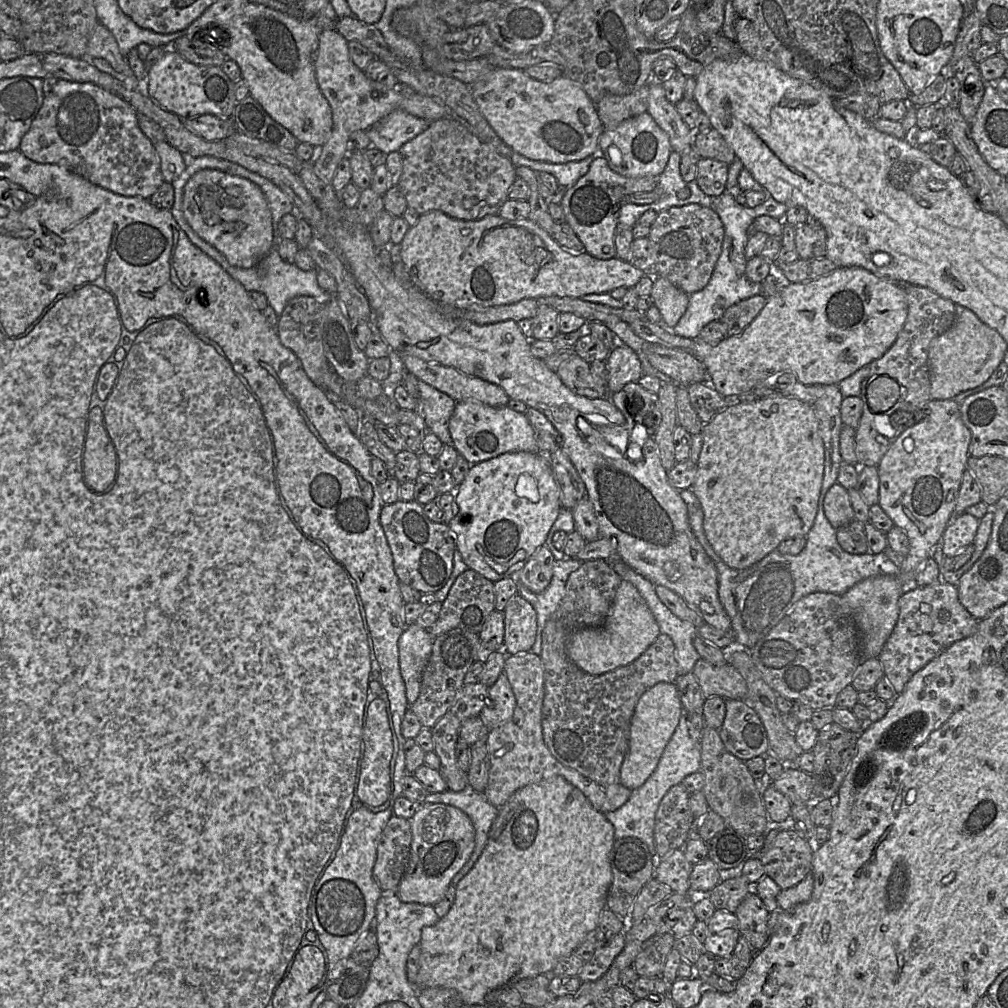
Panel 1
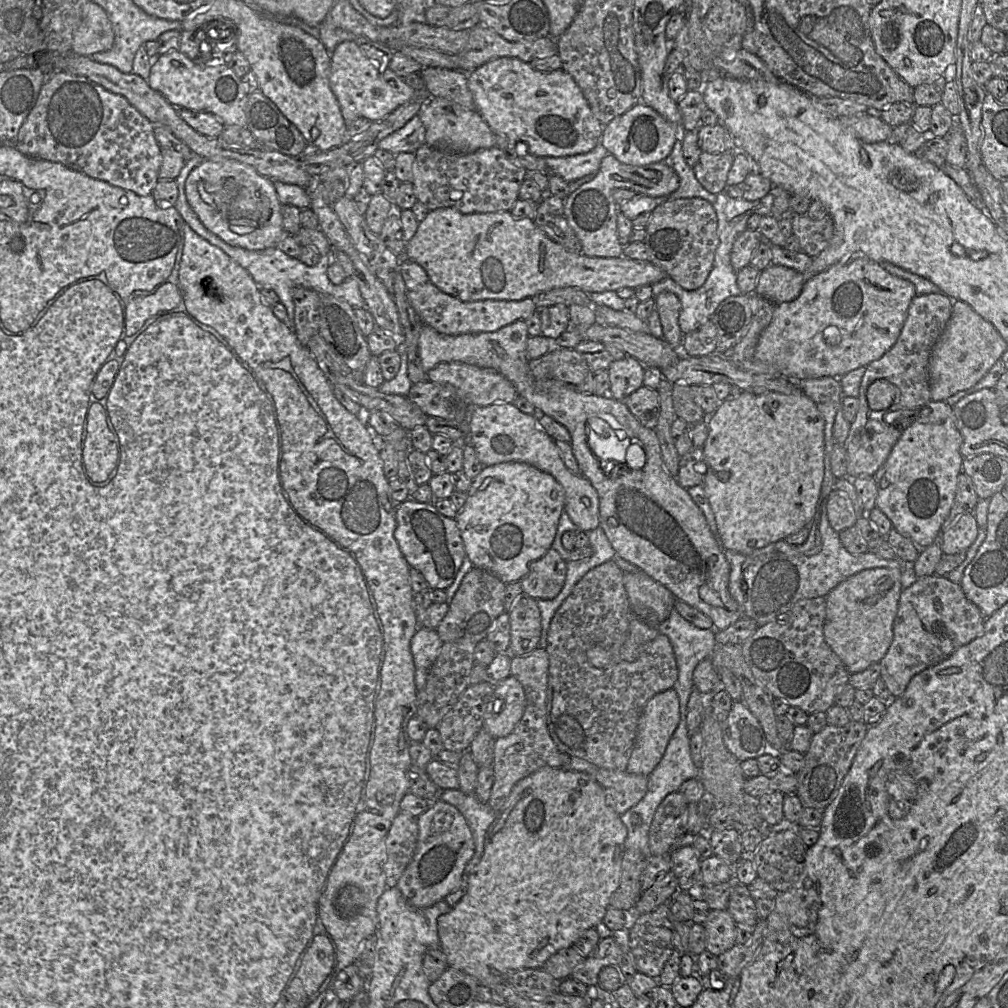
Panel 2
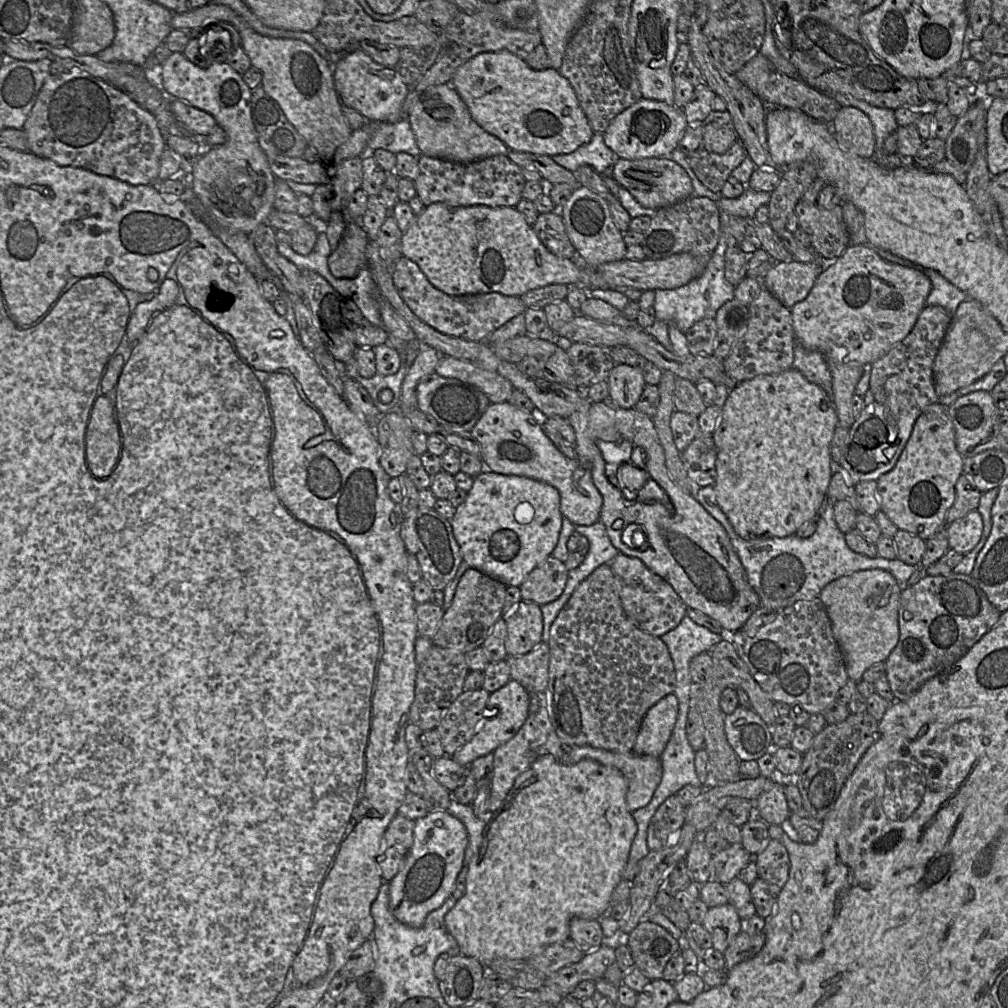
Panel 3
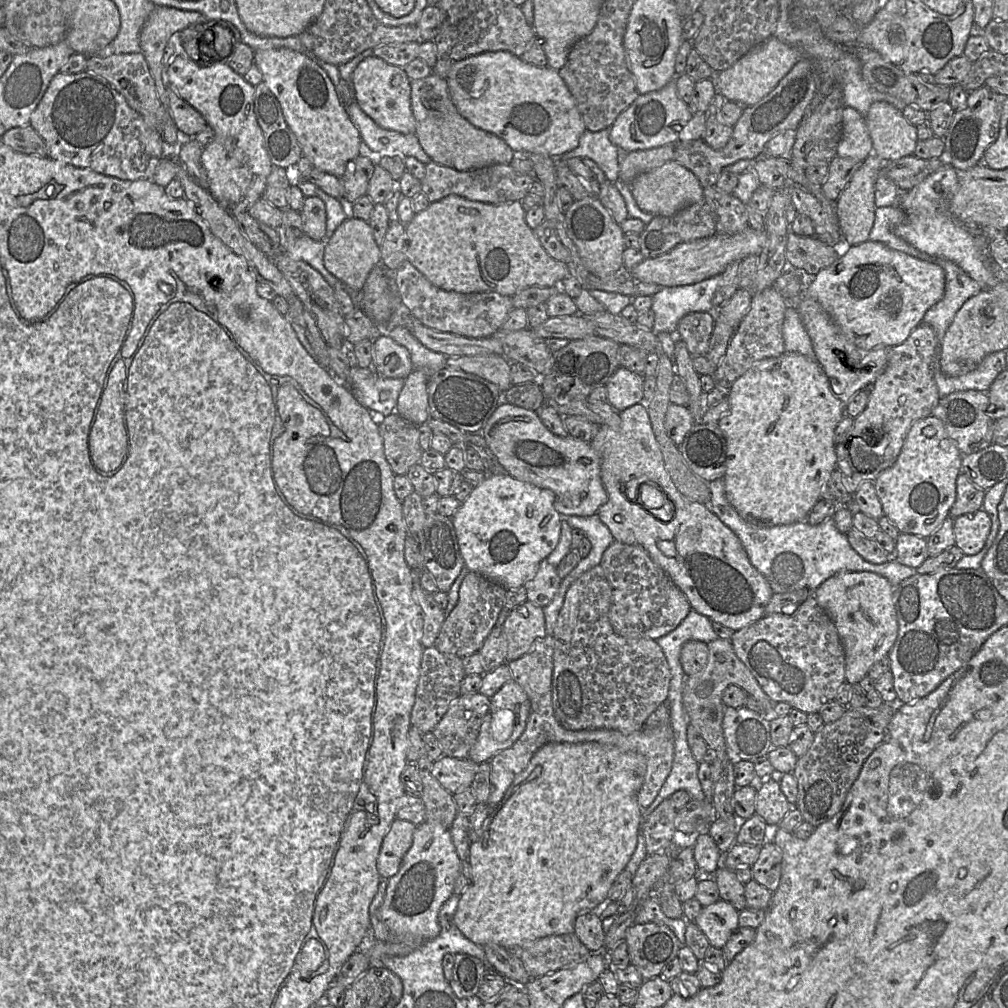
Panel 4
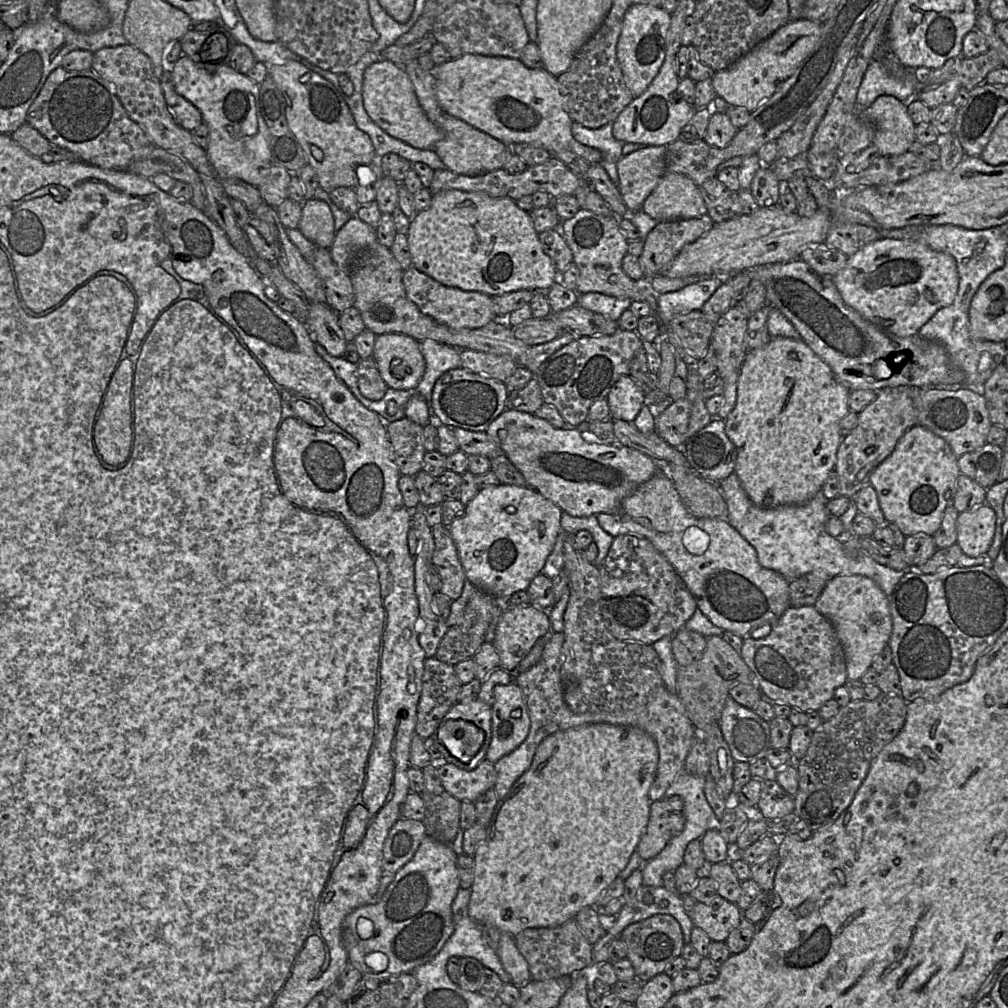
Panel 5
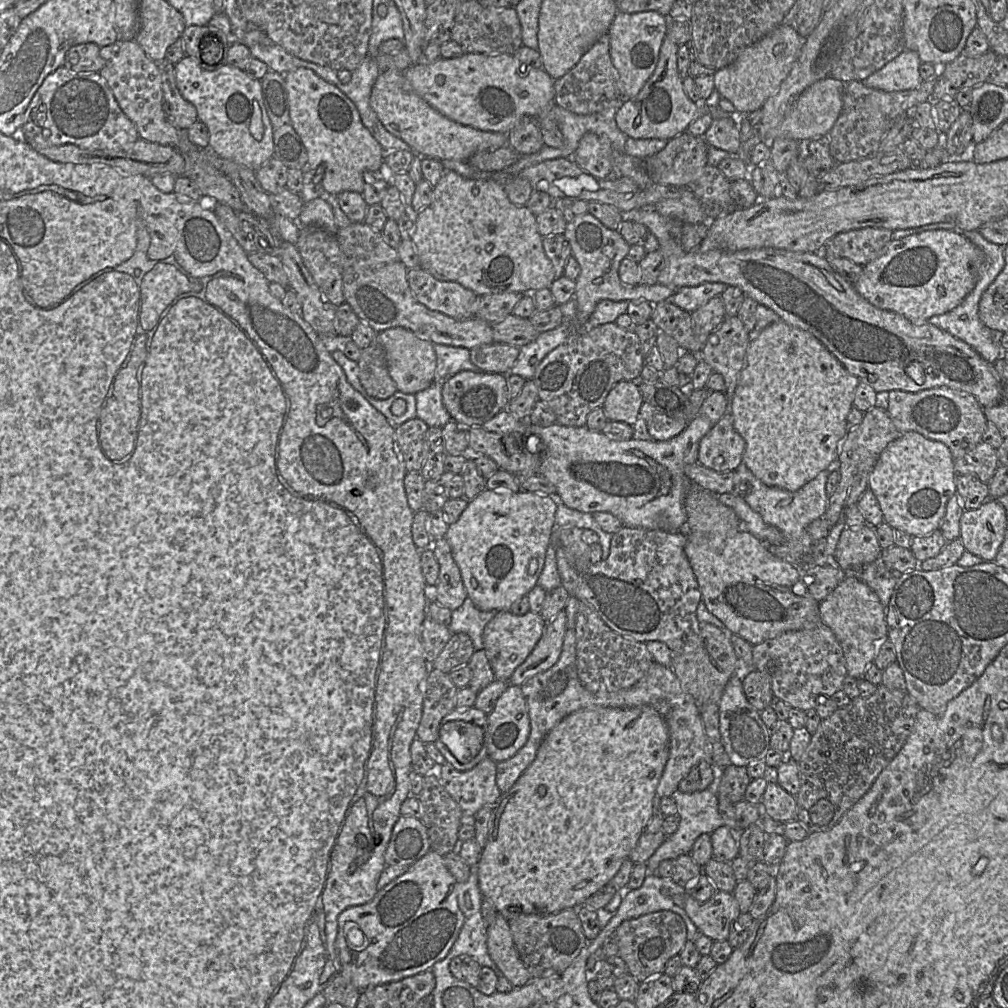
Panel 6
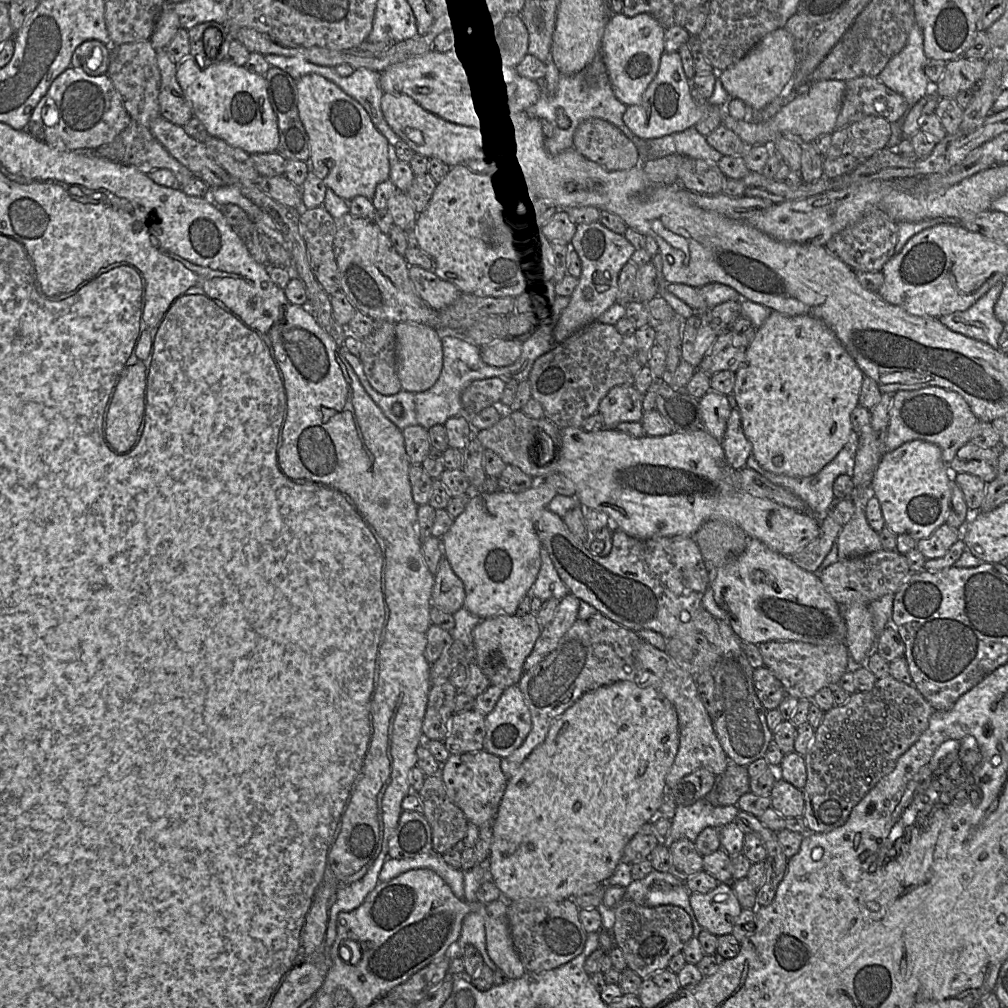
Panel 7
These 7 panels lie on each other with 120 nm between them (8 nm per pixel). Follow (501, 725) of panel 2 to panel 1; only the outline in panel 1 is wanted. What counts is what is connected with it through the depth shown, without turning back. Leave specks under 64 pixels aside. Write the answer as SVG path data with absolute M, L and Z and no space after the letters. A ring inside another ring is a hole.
M505 672L489 687L488 698L480 717L489 729L494 729L512 718L516 706L515 695Z

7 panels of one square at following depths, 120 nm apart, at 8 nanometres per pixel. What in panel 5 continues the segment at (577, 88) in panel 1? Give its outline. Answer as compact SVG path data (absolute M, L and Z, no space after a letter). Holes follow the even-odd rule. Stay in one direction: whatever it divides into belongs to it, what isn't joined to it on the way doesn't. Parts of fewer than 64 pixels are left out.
M465 54L440 65L435 65L430 73L436 79L436 97L440 107L449 115L483 131L507 146L525 143L542 147L554 154L570 150L589 164L600 164L601 152L576 141L572 135L573 120L565 109L557 78L546 69L527 68L519 59L481 54Z

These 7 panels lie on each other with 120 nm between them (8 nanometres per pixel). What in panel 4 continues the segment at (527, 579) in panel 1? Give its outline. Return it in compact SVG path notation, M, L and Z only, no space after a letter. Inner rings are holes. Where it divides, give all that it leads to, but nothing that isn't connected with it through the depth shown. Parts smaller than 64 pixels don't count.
M547 559L543 560L533 577L523 585L527 591L527 600L540 607L546 607L555 598L561 582L557 567Z

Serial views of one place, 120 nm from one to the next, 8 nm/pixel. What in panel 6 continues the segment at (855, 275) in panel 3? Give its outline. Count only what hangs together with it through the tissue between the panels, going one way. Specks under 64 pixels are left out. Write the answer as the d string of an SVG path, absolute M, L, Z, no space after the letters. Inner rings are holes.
M936 229L913 234L892 241L886 252L863 266L859 279L852 283L856 291L877 308L904 316L910 322L921 325L935 315L944 314L957 307L974 289L984 263L980 248L955 230Z

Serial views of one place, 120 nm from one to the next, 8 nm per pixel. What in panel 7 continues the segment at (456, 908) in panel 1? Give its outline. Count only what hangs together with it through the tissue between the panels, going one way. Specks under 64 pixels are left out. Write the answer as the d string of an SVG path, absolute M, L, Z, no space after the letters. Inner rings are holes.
M618 681L585 693L551 724L544 741L524 760L517 772L508 780L506 790L492 823L492 842L489 859L492 881L502 898L564 900L605 884L623 859L626 844L642 825L658 816L662 797L667 790L666 776L679 748L679 724L675 707L653 687L642 688L631 681Z

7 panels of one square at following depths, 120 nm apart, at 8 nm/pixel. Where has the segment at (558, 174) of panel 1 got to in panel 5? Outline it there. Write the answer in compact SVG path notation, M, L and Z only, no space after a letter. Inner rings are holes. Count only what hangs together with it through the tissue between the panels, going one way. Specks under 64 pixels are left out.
M614 121L600 128L591 129L578 122L573 122L571 132L576 141L601 152L600 165L606 170L613 183L618 186L617 162L623 156L622 147L625 142L614 138L612 134L613 124Z

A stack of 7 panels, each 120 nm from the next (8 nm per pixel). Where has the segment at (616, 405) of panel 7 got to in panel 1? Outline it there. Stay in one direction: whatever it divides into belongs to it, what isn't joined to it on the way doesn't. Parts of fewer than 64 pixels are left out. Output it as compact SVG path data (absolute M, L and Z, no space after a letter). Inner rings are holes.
M625 344L614 347L606 360L609 368L608 390L615 393L629 382L642 377L642 364L637 353Z

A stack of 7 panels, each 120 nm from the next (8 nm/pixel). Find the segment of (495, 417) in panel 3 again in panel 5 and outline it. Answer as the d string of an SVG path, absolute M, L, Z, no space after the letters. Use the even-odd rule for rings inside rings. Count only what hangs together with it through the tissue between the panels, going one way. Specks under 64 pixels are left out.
M506 408L493 422L490 423L485 431L493 440L500 446L509 461L523 474L526 479L527 485L543 495L548 500L556 504L563 512L570 514L573 517L588 517L597 515L599 513L617 513L620 509L621 502L624 498L633 493L638 486L652 478L660 471L659 464L651 457L643 454L642 452L629 448L624 445L608 445L590 442L582 437L582 433L577 427L555 428L548 421L538 418L534 414L527 412L510 410Z

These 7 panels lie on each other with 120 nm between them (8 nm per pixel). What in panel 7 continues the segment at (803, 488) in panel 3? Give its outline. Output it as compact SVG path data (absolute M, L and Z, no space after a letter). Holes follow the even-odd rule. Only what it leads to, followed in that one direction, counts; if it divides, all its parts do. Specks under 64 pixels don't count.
M771 311L768 318L757 328L754 339L746 347L745 360L736 371L736 380L733 396L737 409L741 414L741 422L746 438L752 444L751 454L758 464L765 470L777 475L796 478L808 477L817 474L823 467L831 462L842 448L858 433L853 432L851 414L859 405L859 396L865 375L852 356L836 337L835 333L820 319L810 315L788 316L777 311Z

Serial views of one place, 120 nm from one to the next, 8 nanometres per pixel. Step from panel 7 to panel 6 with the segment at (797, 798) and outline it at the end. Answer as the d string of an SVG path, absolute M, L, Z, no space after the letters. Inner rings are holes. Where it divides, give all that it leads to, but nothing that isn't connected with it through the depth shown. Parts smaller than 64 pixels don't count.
M770 781L767 784L760 804L763 814L777 821L788 823L798 819L796 797L777 782Z

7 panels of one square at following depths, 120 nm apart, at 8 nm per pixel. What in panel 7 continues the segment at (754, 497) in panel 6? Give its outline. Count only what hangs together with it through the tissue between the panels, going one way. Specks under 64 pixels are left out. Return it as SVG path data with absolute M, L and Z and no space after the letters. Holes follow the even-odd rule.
M857 435L853 436L836 457L817 474L803 478L777 475L763 469L754 456L749 455L746 466L775 485L786 488L805 502L816 517L826 515L836 501L833 483L841 474L851 474L857 450Z

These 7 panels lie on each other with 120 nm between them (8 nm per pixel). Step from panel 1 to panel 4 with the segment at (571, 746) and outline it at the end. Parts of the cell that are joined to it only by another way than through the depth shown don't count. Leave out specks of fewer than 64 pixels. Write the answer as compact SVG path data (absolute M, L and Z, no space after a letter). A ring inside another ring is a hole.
M598 566L584 572L570 586L566 593L563 607L559 613L556 625L553 630L554 654L553 654L553 675L552 675L552 703L556 719L568 730L597 730L607 729L619 731L623 735L630 735L644 728L647 718L668 699L670 688L671 672L665 654L656 640L649 638L627 638L617 634L609 619L609 611L612 603L612 587L608 581L604 569Z

